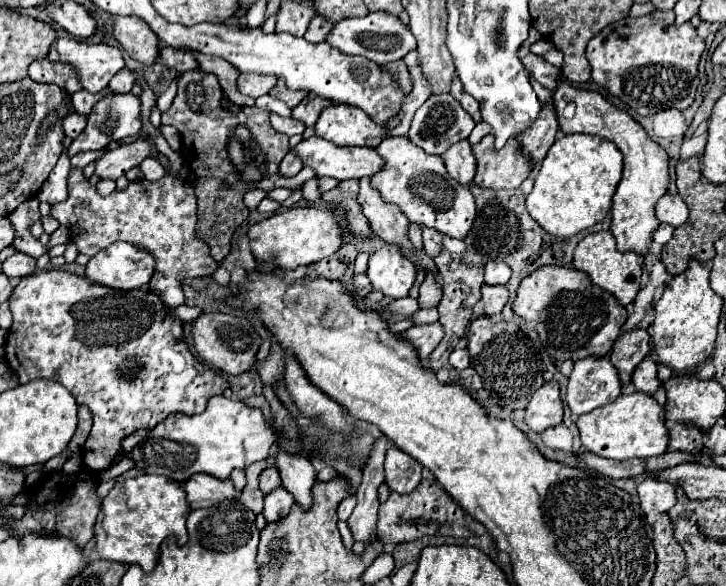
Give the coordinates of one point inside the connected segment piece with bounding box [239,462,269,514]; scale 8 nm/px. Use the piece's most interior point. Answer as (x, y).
(252, 497)

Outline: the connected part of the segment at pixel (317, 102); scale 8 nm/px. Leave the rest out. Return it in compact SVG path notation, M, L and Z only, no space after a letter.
M309 94L309 96L293 110L293 118L305 122L305 126L313 126L313 124L317 122L321 110L327 108L327 106L331 106L331 104L335 104L335 102L331 102L331 100L327 100L327 98L321 98L321 96L317 96L317 94Z

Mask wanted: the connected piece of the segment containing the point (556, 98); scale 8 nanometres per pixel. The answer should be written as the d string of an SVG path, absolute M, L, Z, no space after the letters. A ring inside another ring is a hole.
M559 80L557 90L553 92L553 104L557 110L559 126L565 134L595 134L609 142L613 142L623 154L623 178L617 186L617 192L611 200L611 234L617 240L617 248L621 252L635 252L639 256L649 252L653 242L653 234L659 228L659 220L655 218L655 204L669 188L669 156L667 152L655 144L641 124L637 124L627 112L609 104L601 94L587 92L581 88L573 88L571 84L563 84ZM567 104L576 106L573 120L563 118L563 110Z

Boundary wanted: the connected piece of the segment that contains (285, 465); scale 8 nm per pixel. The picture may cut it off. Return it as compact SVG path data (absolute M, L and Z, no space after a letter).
M279 452L275 456L275 466L281 474L283 488L293 494L299 508L309 510L313 504L313 484L317 482L317 472L309 458L305 456L289 456L285 452Z

